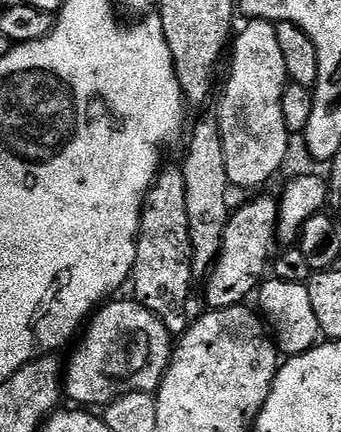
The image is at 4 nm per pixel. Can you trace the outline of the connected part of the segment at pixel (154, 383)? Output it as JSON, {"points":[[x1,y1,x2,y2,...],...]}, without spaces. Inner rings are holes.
{"points":[[131,297,120,298,105,302,91,316,84,340,63,364,62,391,69,404,103,409,131,391,155,393,160,388,172,360,174,337,150,309]]}

